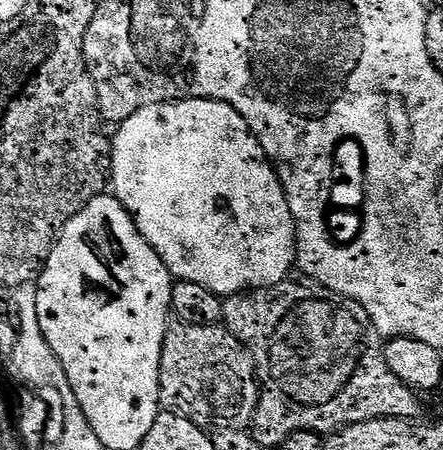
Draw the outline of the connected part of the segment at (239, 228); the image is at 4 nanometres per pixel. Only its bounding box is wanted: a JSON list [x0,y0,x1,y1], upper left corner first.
[114,98,297,299]

